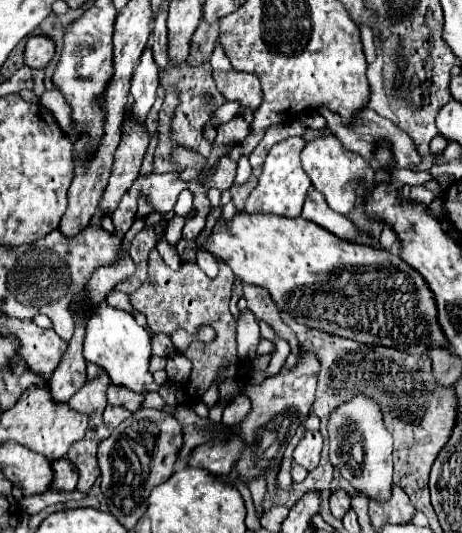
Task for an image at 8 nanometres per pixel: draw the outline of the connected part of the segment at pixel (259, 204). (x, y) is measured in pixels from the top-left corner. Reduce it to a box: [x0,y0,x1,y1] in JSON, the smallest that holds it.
[243,137,311,217]

